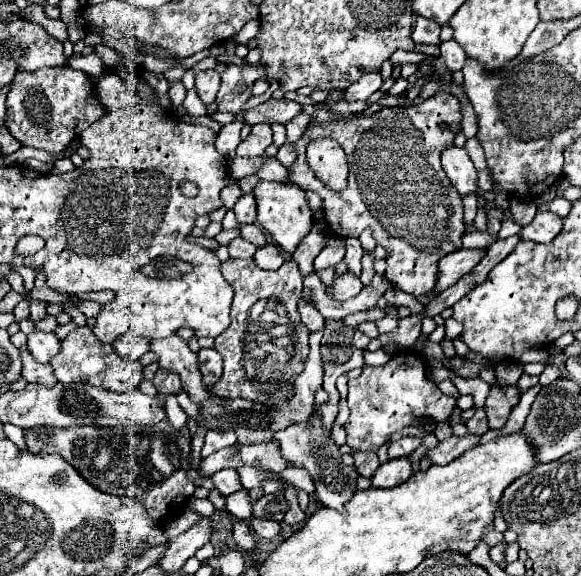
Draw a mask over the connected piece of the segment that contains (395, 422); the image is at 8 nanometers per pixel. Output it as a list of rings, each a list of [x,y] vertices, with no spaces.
[[[411,348],[393,354],[391,360],[383,366],[363,366],[363,374],[355,380],[349,380],[347,402],[351,408],[351,416],[345,422],[347,444],[361,452],[377,452],[383,444],[389,442],[391,434],[413,426],[413,422],[421,418],[447,422],[455,406],[455,398],[443,394],[429,378],[425,358]]]

